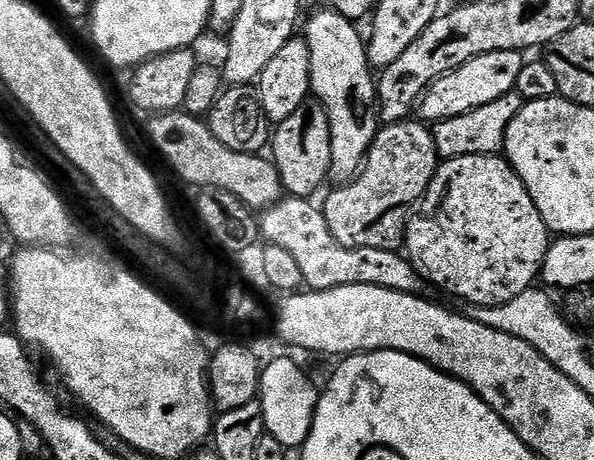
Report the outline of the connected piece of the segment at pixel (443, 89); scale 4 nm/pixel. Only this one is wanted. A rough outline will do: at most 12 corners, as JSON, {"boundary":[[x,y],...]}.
{"boundary":[[487,52],[427,87],[436,124],[514,93],[526,55]]}

